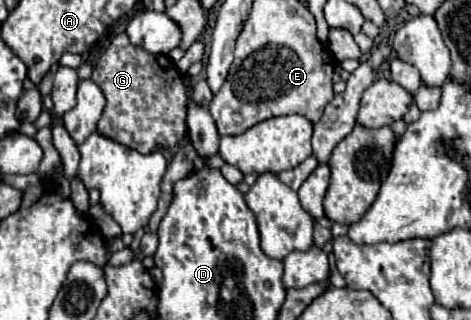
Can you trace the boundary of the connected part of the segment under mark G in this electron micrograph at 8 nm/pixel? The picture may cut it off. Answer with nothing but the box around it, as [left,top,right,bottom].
[93,33,187,153]

